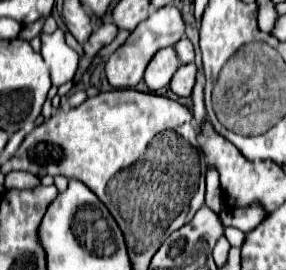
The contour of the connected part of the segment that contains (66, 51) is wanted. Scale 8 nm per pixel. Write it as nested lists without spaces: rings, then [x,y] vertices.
[[[58,28],[54,34],[42,34],[40,54],[50,68],[54,86],[62,86],[74,78],[74,72],[78,68],[78,52],[66,44],[62,28]]]

